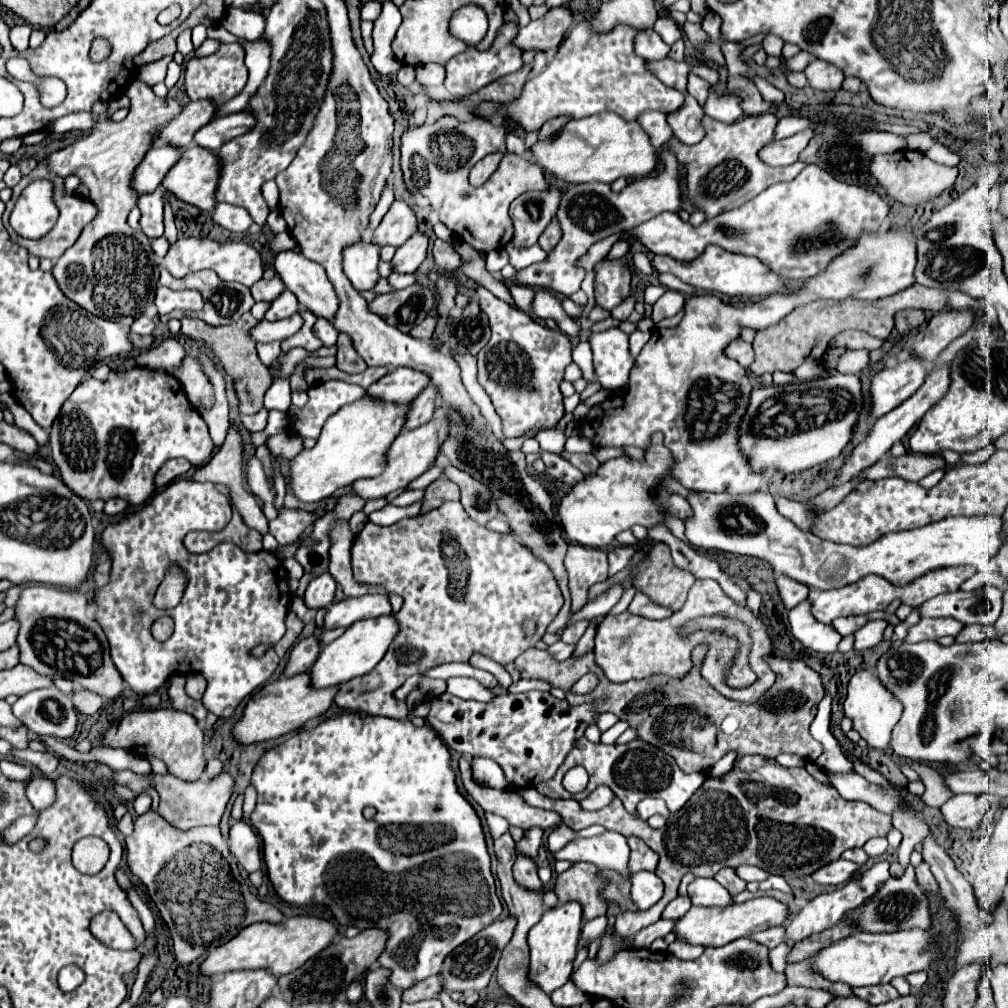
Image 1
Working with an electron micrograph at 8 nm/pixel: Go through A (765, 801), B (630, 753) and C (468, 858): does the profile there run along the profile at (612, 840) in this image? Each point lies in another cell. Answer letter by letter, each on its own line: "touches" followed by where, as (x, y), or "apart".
A: touches (617, 832)
B: apart
C: apart

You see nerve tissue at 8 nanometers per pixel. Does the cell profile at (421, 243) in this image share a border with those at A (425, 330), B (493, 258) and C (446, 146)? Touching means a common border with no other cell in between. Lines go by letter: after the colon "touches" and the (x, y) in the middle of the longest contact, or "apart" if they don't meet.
A: apart
B: apart
C: apart

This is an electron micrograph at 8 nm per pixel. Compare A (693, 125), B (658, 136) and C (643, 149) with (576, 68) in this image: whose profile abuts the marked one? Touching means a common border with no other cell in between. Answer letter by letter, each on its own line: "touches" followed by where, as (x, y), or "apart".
A: touches (680, 107)
B: touches (651, 109)
C: touches (606, 111)

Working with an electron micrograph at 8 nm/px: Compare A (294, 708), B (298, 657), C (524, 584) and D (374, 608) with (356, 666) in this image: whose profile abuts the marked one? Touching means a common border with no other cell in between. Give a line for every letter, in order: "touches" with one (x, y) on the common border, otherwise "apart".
A: touches (319, 688)
B: touches (317, 658)
C: touches (382, 657)
D: touches (368, 617)

